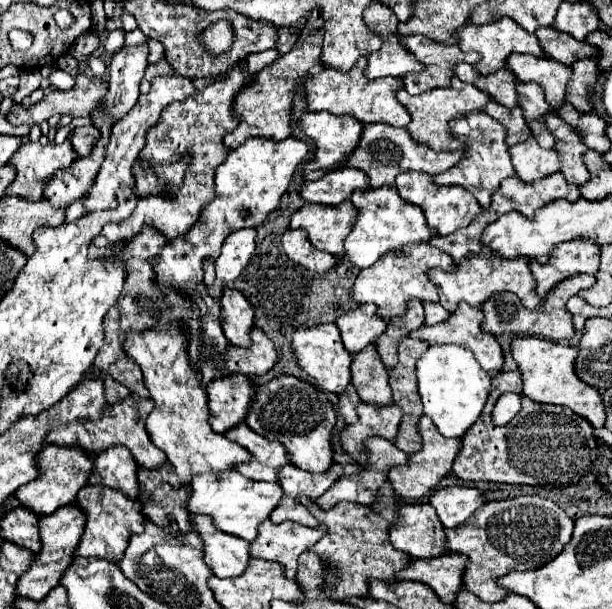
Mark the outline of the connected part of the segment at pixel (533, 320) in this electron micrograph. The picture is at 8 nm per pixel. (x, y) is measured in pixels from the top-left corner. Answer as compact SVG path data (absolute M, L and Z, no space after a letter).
M575 275L569 277L565 281L561 281L559 285L555 285L551 289L551 293L545 297L545 303L541 305L541 309L537 311L529 311L521 305L521 301L515 297L515 293L499 293L495 297L489 297L481 311L485 313L485 321L483 321L483 329L495 335L501 333L513 333L513 335L535 335L535 337L543 337L549 341L565 341L565 339L573 339L575 335L575 327L573 327L573 317L571 313L567 313L567 301L577 295L581 289L587 289L595 283L593 275Z

